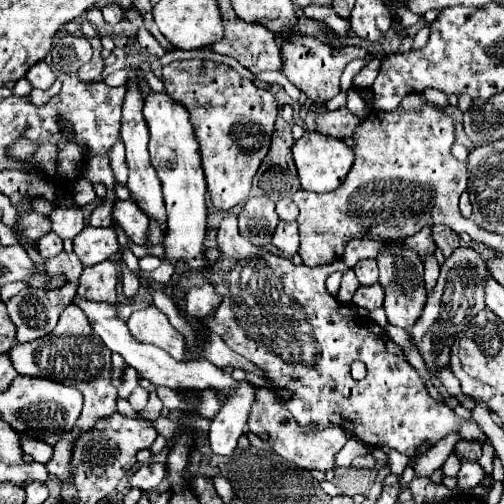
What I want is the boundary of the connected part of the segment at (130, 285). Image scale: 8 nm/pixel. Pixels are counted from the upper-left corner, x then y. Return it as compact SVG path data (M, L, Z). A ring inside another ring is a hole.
M123 260L120 262L119 265L121 268L124 295L127 298L132 299L136 295L140 286L138 276L128 269L126 263Z

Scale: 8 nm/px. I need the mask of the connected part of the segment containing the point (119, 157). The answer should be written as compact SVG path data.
M118 141L114 147L112 147L112 153L108 153L110 157L110 167L112 167L112 173L114 173L114 179L118 185L126 185L126 179L128 179L128 165L126 165L126 155L124 155L124 143Z

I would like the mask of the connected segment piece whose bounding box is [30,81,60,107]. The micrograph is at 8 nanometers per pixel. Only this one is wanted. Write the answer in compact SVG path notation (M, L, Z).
M56 81L48 91L40 91L40 89L32 89L32 93L30 93L30 101L34 103L34 105L38 105L38 107L42 107L44 103L48 103L56 93L60 91L60 81Z

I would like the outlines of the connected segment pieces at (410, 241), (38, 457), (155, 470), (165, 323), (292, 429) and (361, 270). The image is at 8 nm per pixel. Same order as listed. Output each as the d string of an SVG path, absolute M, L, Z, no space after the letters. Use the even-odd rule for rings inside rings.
M424 227L420 233L416 233L414 237L408 237L402 241L404 247L408 247L410 251L416 251L416 255L424 261L426 255L434 255L436 253L436 245L432 241L432 227Z
M20 435L20 441L22 441L22 449L24 453L30 453L30 457L36 461L36 463L48 463L52 459L52 445L46 445L44 441L34 441L34 439L26 439Z
M144 463L140 469L132 475L130 485L140 487L142 491L152 491L158 487L158 483L166 477L166 467L162 463Z
M154 305L132 313L128 319L128 329L140 343L150 343L164 349L176 361L186 361L184 337L170 325L168 317Z
M256 387L256 403L252 403L252 415L248 417L248 429L262 441L268 441L272 449L284 459L288 459L290 463L302 469L318 469L322 473L334 469L334 455L348 441L348 435L340 427L328 427L324 431L306 435L296 425L290 411L280 403L280 399L266 387Z
M362 259L360 263L356 263L354 273L362 285L378 283L378 265L374 259Z

